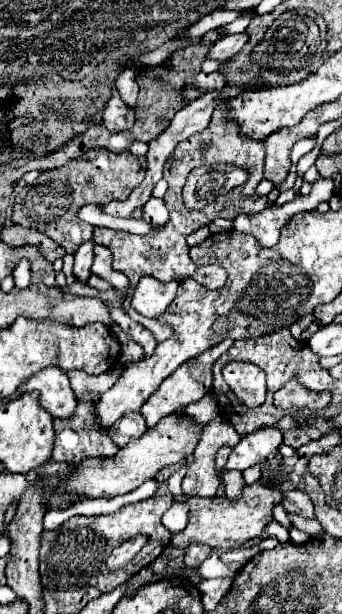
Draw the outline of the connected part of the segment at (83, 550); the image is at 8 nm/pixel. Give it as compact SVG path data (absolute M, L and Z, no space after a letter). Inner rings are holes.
M172 496L148 498L120 508L106 516L72 516L54 532L42 534L40 544L40 576L46 590L78 590L84 586L96 586L106 592L120 584L120 572L108 572L106 558L114 548L134 536L150 536L158 540L170 540L170 532L162 526L164 512L172 506Z

